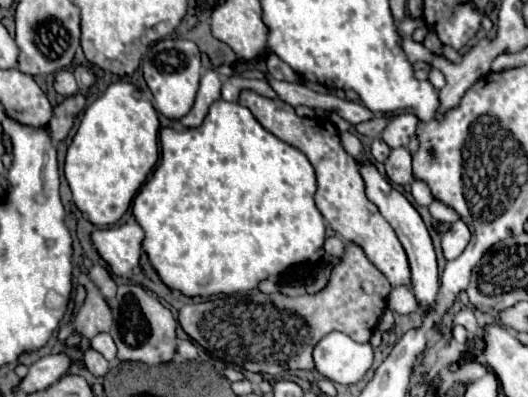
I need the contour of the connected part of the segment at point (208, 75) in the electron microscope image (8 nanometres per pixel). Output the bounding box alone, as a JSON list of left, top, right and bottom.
[181,70,221,128]

